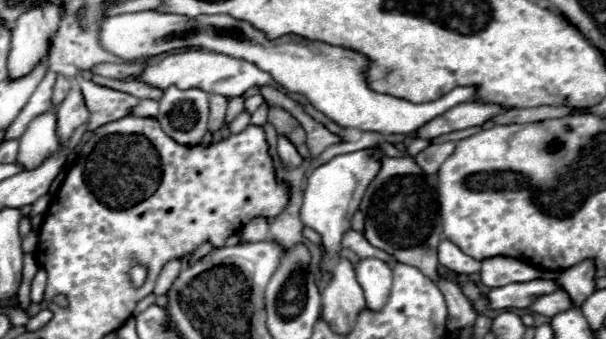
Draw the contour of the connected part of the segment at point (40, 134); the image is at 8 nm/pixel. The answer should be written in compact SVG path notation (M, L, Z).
M48 110L40 116L36 116L26 132L20 136L20 150L18 150L18 162L24 164L28 170L36 168L44 158L48 158L56 148L60 146L58 134L56 134L56 110Z

